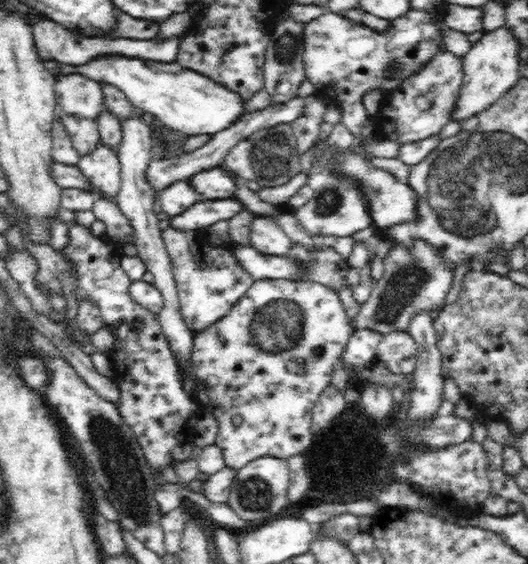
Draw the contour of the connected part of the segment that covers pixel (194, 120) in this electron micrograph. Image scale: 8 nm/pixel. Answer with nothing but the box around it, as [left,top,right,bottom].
[55,54,246,137]

